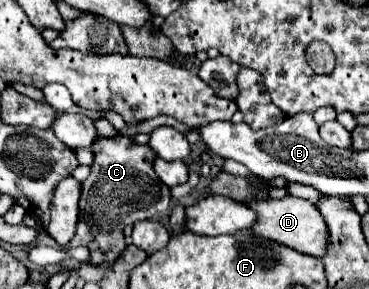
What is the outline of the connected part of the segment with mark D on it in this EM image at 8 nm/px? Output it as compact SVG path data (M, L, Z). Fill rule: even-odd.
M285 196L281 200L253 198L245 204L249 204L249 208L253 208L253 212L257 212L257 216L259 216L257 224L253 224L253 228L251 228L253 236L261 236L265 240L285 244L297 252L305 252L307 256L321 258L325 254L327 226L325 226L325 222L323 222L323 218L321 218L321 214L313 202L297 198L297 196Z

